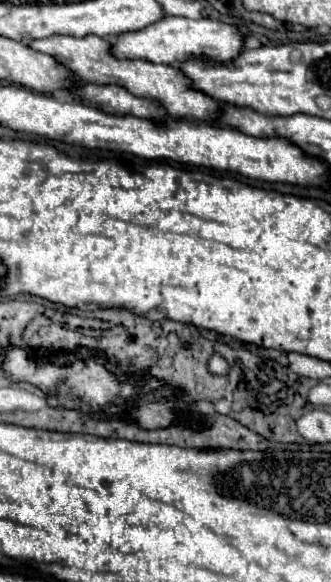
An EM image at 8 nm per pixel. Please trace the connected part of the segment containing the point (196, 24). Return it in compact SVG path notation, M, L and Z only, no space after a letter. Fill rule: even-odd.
M164 17L142 31L118 35L118 43L112 47L118 59L146 59L152 63L188 61L190 57L206 57L208 61L232 61L244 51L244 35L238 25L228 25L218 19L188 19L188 17Z

